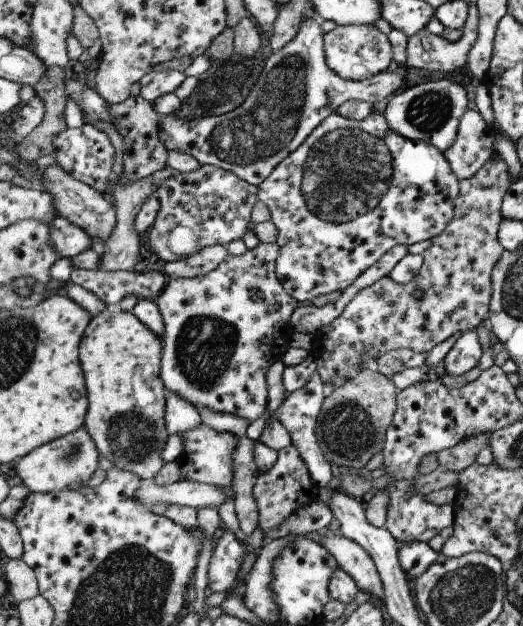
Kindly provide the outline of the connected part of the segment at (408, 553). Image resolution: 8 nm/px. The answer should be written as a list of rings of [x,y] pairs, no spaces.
[[[415,541],[402,543],[399,547],[399,561],[410,579],[423,575],[429,567],[439,562],[439,553],[429,544]]]

